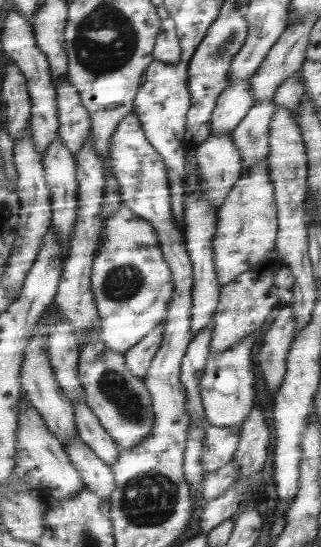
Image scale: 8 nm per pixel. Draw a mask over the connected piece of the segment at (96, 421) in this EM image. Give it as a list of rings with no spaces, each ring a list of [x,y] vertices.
[[[88,402],[74,404],[77,410],[78,428],[80,437],[87,442],[88,446],[106,460],[106,462],[116,464],[120,462],[122,450],[121,444],[109,433],[102,424],[101,418],[94,412],[93,407]]]

